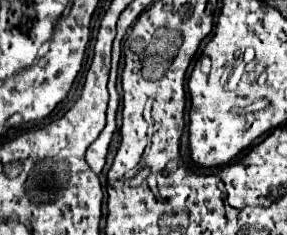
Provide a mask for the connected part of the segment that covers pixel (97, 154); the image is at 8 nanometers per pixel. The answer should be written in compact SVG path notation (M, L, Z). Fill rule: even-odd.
M109 92L109 94L111 94L111 100L109 100L109 110L107 110L107 126L101 132L101 138L97 138L97 142L93 142L93 146L89 146L87 156L85 156L95 174L101 174L101 170L105 166L109 142L111 142L113 132L115 132L115 116L117 116L117 110L119 110L119 104L121 104L119 92Z

